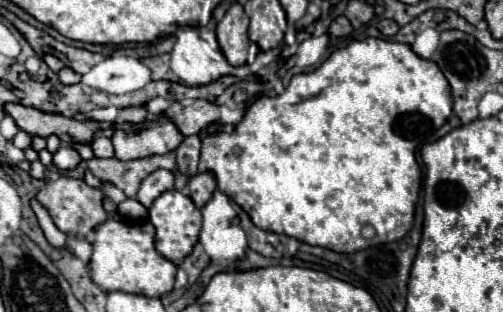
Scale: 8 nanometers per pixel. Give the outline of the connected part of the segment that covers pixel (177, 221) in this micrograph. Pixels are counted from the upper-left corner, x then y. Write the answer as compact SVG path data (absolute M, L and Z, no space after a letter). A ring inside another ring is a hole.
M177 189L165 191L149 207L149 219L157 231L155 247L163 257L167 257L173 263L179 263L181 259L185 259L193 251L193 245L197 243L199 231L201 231L201 211L195 207L191 197L179 193Z

